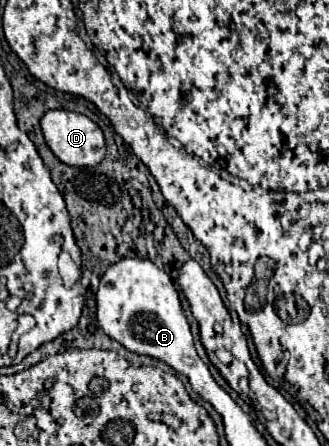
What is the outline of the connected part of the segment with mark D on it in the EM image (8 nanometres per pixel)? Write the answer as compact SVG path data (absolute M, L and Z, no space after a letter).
M55 109L47 111L41 119L41 129L45 135L45 141L49 149L55 153L55 157L67 165L73 167L95 167L103 161L105 157L105 135L99 129L97 123L93 123L89 117L75 113L75 111L65 111L65 109Z

